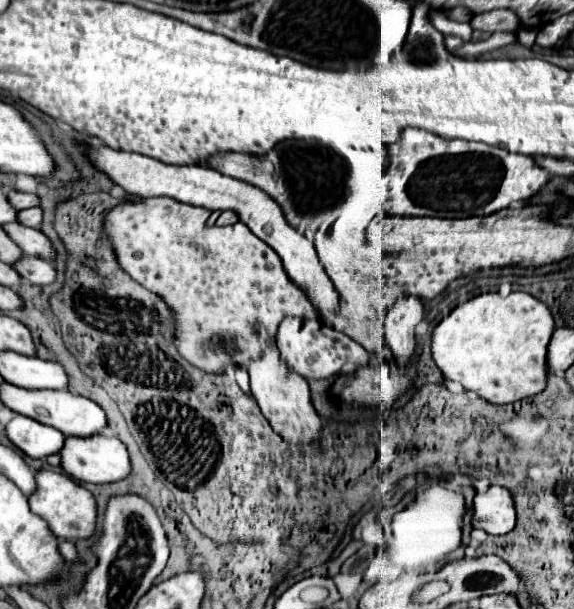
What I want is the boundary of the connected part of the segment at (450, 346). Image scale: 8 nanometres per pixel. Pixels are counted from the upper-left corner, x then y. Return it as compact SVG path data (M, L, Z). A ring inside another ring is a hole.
M485 293L453 309L449 317L435 327L433 359L447 379L461 383L463 389L477 393L485 401L495 405L515 403L525 397L535 397L547 387L547 345L551 341L553 327L553 315L543 301L527 293L511 293L505 299L497 293Z

